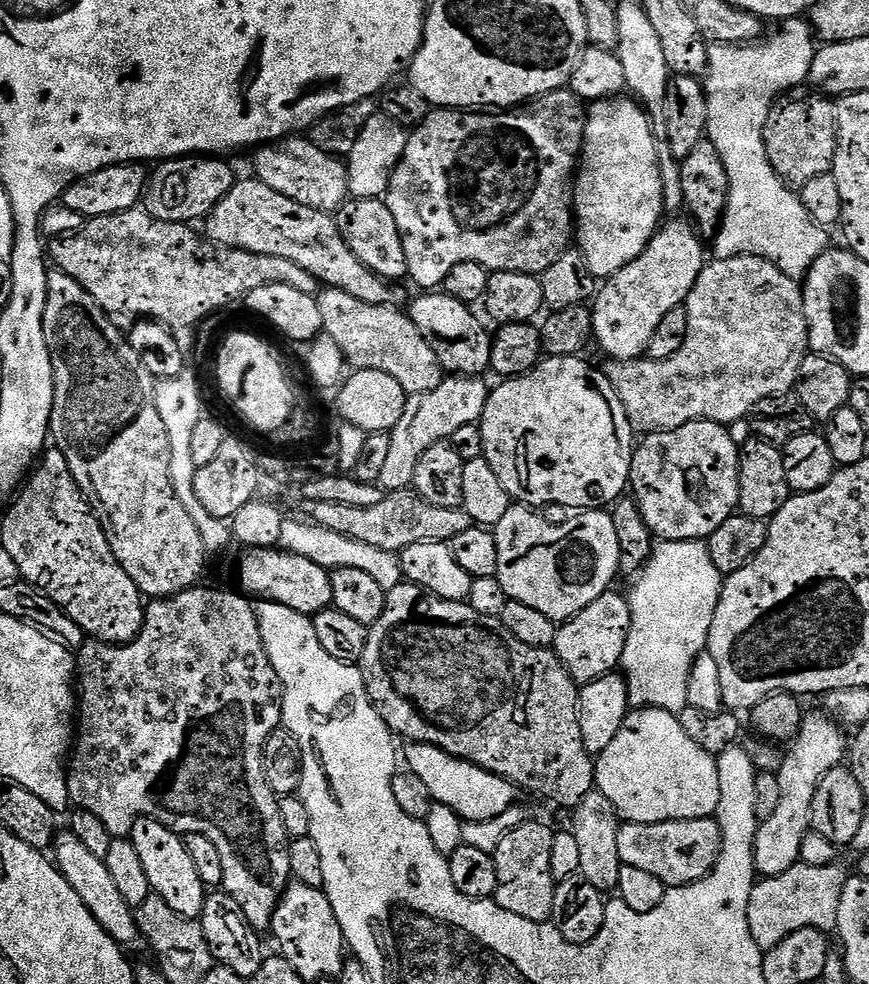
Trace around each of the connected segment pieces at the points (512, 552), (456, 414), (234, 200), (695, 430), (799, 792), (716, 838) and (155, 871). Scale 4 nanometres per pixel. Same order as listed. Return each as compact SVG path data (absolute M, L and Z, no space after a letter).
M513 506L494 526L498 548L495 577L507 599L534 606L557 622L571 620L613 587L612 579L620 572L618 530L614 530L608 510L580 510L561 524L551 524L536 512L528 506Z
M452 374L441 384L434 386L434 390L414 392L407 397L405 412L402 414L402 418L398 419L398 424L390 431L392 437L390 454L387 455L386 466L382 468L378 481L380 488L385 493L402 492L411 485L414 478L414 470L418 466L422 454L426 454L426 450L430 450L430 446L447 441L454 434L454 430L458 430L462 426L479 424L482 414L486 410L486 402L490 391L489 385L484 385L482 381L483 379L480 376L458 376Z
M255 178L237 179L235 186L214 206L214 210L208 213L206 225L208 232L206 236L211 243L221 248L237 248L246 250L254 254L278 254L278 258L290 258L290 262L298 262L302 270L306 270L321 285L338 290L346 290L346 294L351 294L353 298L358 298L358 302L370 302L371 304L391 304L397 303L400 292L395 283L383 280L374 270L370 270L361 262L346 246L342 234L338 230L335 219L329 213L319 212L310 206L302 206L266 186L261 180Z
M709 420L686 422L686 426L665 432L649 432L641 440L644 441L639 441L632 453L630 492L653 537L707 541L737 511L741 445L734 442L725 425Z
M809 711L805 715L800 723L800 733L791 741L792 752L783 753L780 769L775 773L780 797L777 798L772 813L765 820L763 817L756 830L754 862L761 877L777 876L801 863L802 838L812 827L814 794L822 778L830 774L830 770L841 767L843 760L840 759L843 756L845 759L849 751L850 744L846 736L844 740L845 729L835 719L829 718L823 711L820 712Z
M715 819L667 820L653 824L621 823L618 858L621 864L654 874L668 888L693 884L712 872L720 857L720 826Z
M142 816L134 822L130 839L138 858L142 860L142 870L146 870L146 878L150 882L153 893L159 895L180 916L196 918L204 909L206 886L202 878L198 878L198 870L194 870L194 858L186 850L181 833L162 826L162 822Z

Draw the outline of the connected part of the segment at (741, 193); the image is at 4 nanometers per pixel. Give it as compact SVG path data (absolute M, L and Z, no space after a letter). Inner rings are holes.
M808 30L776 32L770 36L757 39L750 44L712 44L708 49L706 136L718 150L718 154L722 154L722 162L728 175L728 205L714 237L716 243L714 256L718 260L735 256L761 256L774 266L778 266L778 270L782 270L791 280L800 282L808 275L814 261L829 247L829 233L813 222L806 206L802 206L799 195L780 179L774 166L770 166L770 158L766 154L764 127L773 104L784 93L801 87L808 80L810 66L816 57L817 45L812 44L814 36Z

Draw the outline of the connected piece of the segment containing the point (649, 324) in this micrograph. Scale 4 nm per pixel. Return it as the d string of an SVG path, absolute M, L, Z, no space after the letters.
M684 220L661 223L646 250L599 285L590 308L592 335L595 343L600 343L605 357L641 359L647 353L662 318L666 318L670 310L681 307L694 290L694 282L698 282L706 263L705 241L695 227Z

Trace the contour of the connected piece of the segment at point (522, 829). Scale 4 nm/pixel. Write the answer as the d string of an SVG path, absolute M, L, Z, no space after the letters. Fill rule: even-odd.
M529 819L510 830L498 842L494 859L498 870L498 886L495 901L502 910L510 910L510 914L518 914L518 918L548 922L552 920L554 910L554 894L558 881L550 870L550 853L554 847L556 832L546 825Z

